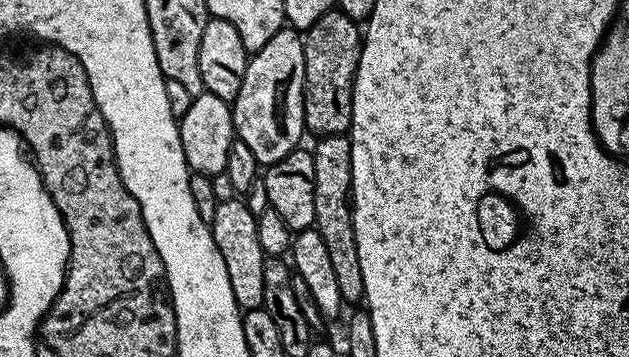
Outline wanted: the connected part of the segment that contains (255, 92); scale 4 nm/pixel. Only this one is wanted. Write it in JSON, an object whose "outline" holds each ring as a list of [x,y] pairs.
{"outline":[[[284,27],[247,60],[240,95],[232,102],[237,140],[248,143],[259,166],[284,159],[296,148],[306,129],[304,119],[304,37],[293,27]]]}

